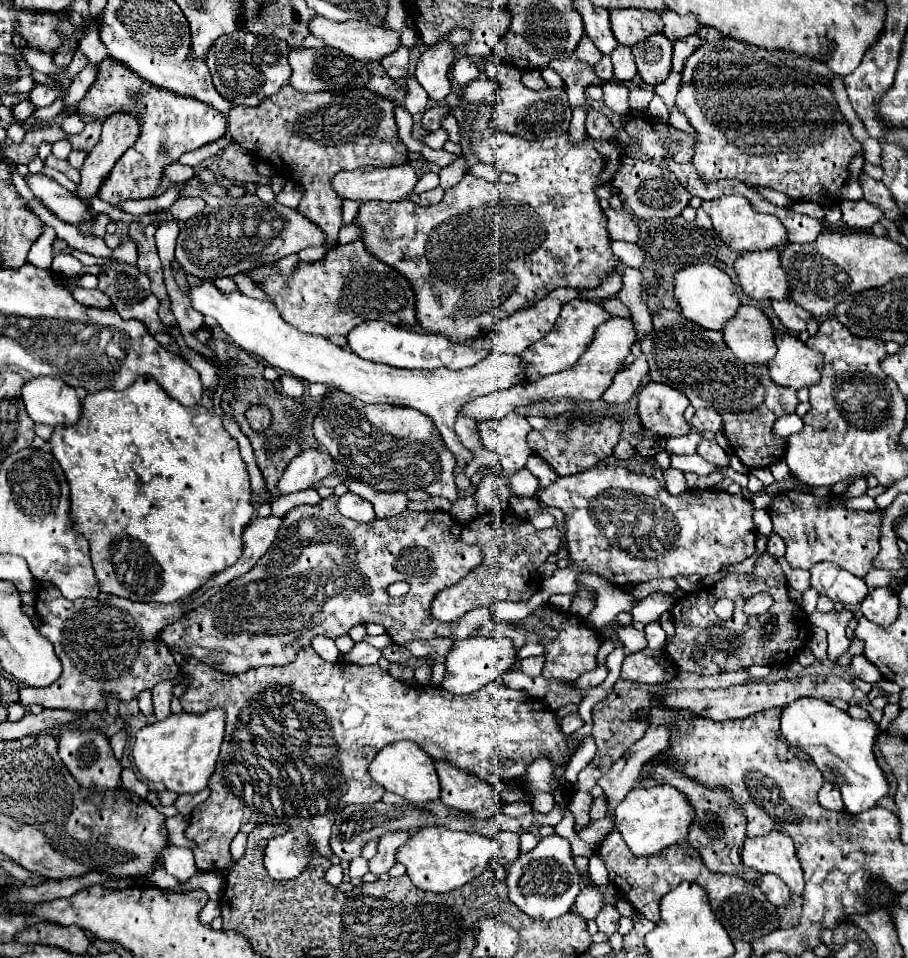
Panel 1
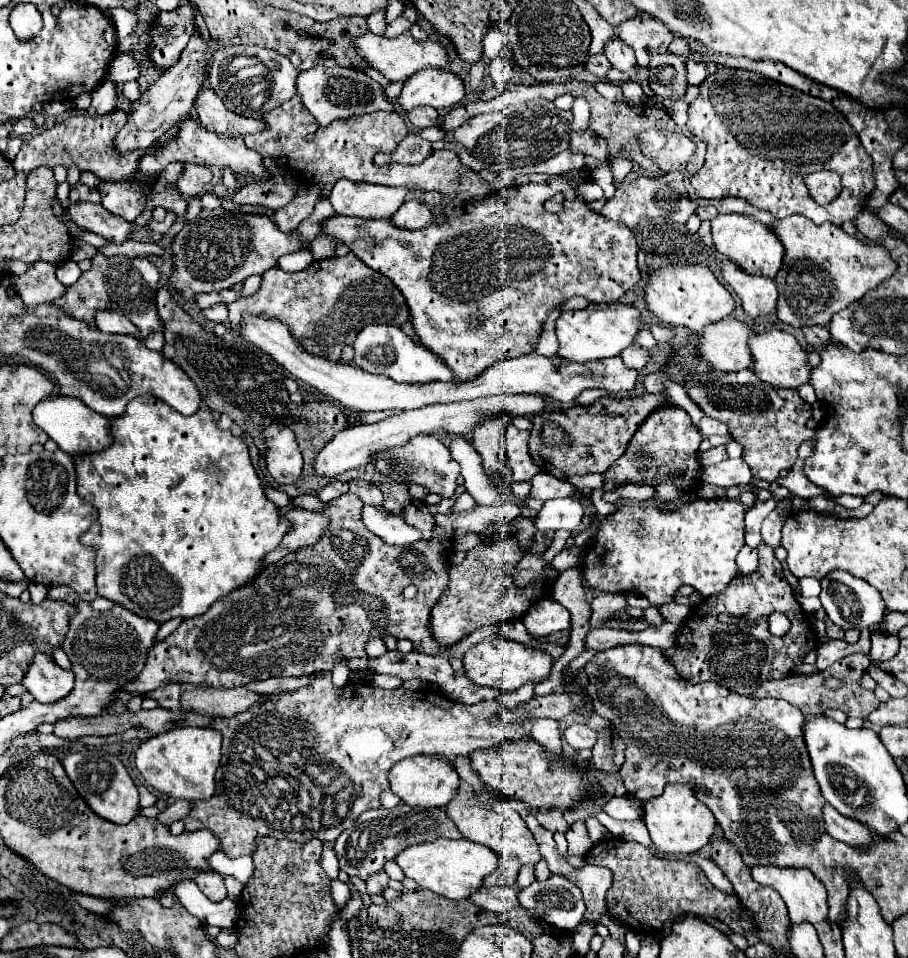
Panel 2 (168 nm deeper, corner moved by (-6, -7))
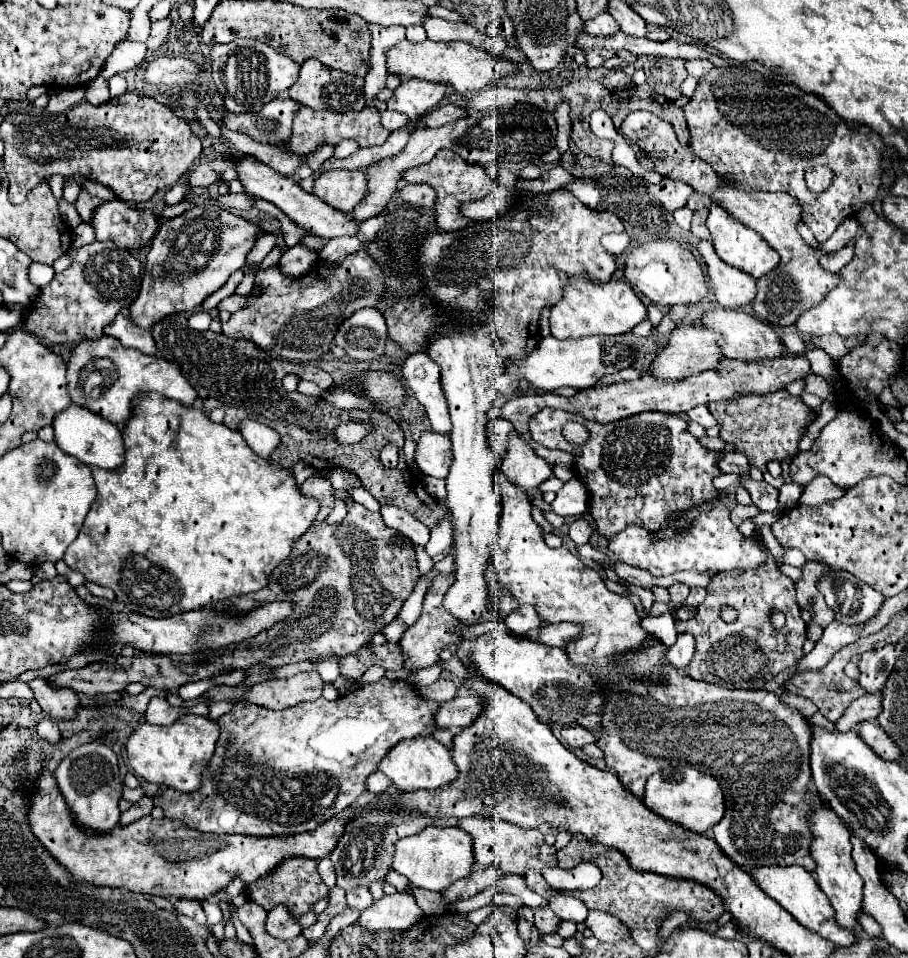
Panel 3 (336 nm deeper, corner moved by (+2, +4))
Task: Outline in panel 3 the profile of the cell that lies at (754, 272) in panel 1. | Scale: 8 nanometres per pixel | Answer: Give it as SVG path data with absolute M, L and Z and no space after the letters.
M710 241L698 243L698 253L702 255L706 263L708 283L716 295L716 301L726 309L740 309L754 301L756 293L756 279L752 275L746 275L738 271L736 267L730 267L724 263Z

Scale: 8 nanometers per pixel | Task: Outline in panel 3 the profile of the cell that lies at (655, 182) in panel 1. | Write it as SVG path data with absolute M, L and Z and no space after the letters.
M664 177L658 185L650 185L650 193L662 203L664 209L674 211L674 209L684 207L686 201L688 201L688 197L694 191L692 191L690 185L686 185L682 181L674 181L674 179Z

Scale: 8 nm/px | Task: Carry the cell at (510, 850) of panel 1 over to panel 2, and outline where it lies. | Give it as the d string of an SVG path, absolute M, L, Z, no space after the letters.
M500 856L498 868L486 878L484 886L514 886L516 878L518 878L518 870L520 870L520 862L514 856Z

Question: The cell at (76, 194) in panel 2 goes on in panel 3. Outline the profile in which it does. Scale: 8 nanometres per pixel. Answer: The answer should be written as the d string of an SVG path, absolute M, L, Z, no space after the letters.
M80 191L80 197L78 197L78 201L76 201L76 209L78 209L78 213L80 213L80 217L82 217L82 221L84 223L90 223L92 221L92 213L94 213L94 207L98 207L102 201L98 199L98 197L90 197L90 193L88 191Z

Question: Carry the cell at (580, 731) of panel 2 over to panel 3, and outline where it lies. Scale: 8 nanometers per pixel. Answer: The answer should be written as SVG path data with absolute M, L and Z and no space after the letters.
M580 725L562 727L562 737L566 739L566 743L568 743L570 747L578 747L578 749L582 749L582 747L588 745L588 743L596 743L596 737L594 737L588 729L584 729L584 727L580 727Z

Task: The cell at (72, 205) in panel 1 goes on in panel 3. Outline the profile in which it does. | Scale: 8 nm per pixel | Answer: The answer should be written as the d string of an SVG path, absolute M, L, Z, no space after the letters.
M114 199L94 211L92 227L98 241L114 241L122 249L140 249L156 235L160 217L152 209L140 211Z

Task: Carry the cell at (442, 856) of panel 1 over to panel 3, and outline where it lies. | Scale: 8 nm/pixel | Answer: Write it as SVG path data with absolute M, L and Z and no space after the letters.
M426 827L414 837L404 837L394 845L392 869L406 875L414 887L424 887L428 891L442 893L454 881L464 879L472 873L474 853L472 839L460 827Z

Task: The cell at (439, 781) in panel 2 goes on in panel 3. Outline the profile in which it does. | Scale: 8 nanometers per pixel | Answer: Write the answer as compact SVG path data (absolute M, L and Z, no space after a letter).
M414 737L404 739L398 745L394 745L392 751L382 759L380 771L386 773L400 791L418 791L418 789L438 789L448 783L452 783L458 775L456 763L452 759L452 749L436 741L434 737Z

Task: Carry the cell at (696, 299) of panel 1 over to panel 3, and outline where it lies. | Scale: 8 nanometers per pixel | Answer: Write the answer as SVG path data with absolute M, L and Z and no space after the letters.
M652 239L628 251L624 261L624 275L636 291L640 291L656 305L696 305L698 301L704 301L708 297L708 283L700 265L696 263L690 249L686 249L674 239Z

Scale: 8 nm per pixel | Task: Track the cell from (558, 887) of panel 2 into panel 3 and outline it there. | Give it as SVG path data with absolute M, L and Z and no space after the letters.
M560 891L552 893L552 899L548 903L548 907L562 919L566 921L574 921L574 923L584 923L588 917L588 907L576 899L576 897L564 897Z

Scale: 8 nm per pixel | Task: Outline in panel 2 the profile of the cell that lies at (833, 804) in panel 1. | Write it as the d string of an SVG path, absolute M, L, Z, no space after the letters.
M830 804L824 806L822 816L826 822L826 832L832 838L842 840L850 846L866 846L866 842L870 842L870 830L866 826L862 826L854 818L846 818L838 814L838 810L834 810Z

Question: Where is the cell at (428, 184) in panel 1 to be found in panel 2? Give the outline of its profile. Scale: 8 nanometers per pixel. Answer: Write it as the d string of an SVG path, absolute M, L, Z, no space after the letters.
M408 200L402 204L402 210L398 210L398 214L394 214L392 222L400 228L408 228L408 230L418 230L428 226L434 220L442 220L442 218L434 218L430 208L420 204L418 200Z

